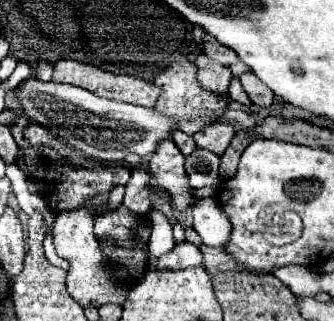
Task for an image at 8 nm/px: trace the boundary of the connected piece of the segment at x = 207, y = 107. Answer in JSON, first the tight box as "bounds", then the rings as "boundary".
{"bounds":[153,60,233,134],"boundary":[[[189,60],[173,62],[153,82],[157,88],[161,88],[161,96],[157,100],[155,110],[163,112],[163,116],[171,116],[179,124],[179,128],[187,134],[199,132],[211,122],[211,116],[219,116],[219,112],[227,112],[227,108],[233,106],[229,92],[225,92],[223,96],[215,96],[215,92],[207,92],[205,88],[199,88],[197,66]]]}

